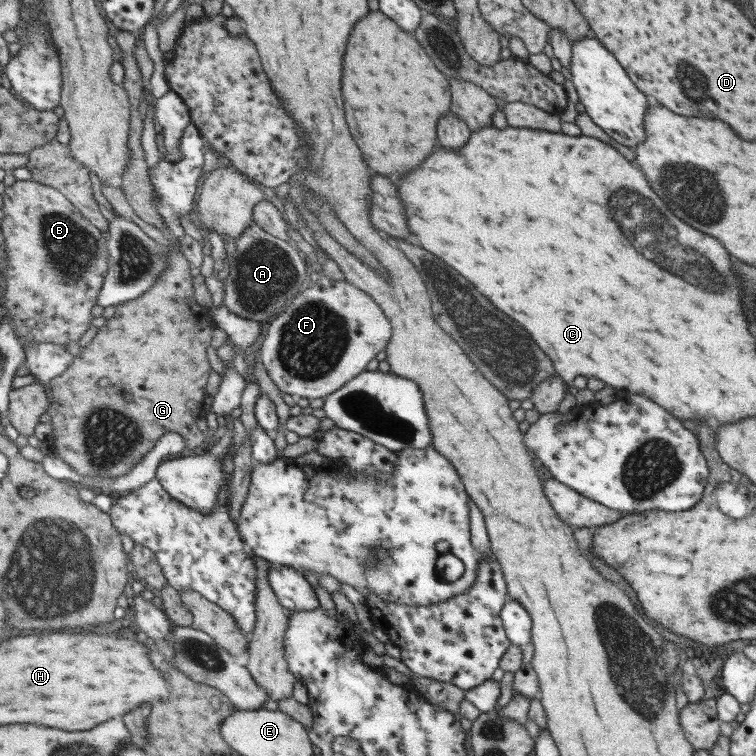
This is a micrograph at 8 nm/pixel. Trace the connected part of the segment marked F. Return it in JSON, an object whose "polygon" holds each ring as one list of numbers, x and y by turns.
{"polygon":[[328,277,297,295,285,312,266,324,265,330,267,334,262,341,261,360,270,379,281,392,307,400,326,399,365,372,367,364,387,348,393,334,392,321,389,322,384,310,367,292,347,280,333,281]]}

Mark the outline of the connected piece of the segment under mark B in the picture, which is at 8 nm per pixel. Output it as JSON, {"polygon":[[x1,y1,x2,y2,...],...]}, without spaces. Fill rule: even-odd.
{"polygon":[[16,181,12,185,5,188,2,195,4,217,1,220,3,225,3,232,5,236,6,252,9,254,7,264,7,274,4,284,4,300,3,307,7,310,8,317,15,324,14,331,17,336,23,337,29,341,37,342,53,342,67,347,69,342,81,342,81,336,91,328,91,325,98,324,95,320,91,310,95,304,99,304,99,295,101,294,101,287,105,283,105,277,107,277,107,271,109,270,109,250,107,244,107,234,105,234,97,225,94,225,89,218,85,218,85,215,67,200,59,190,52,188,51,186,40,184,33,181]]}

